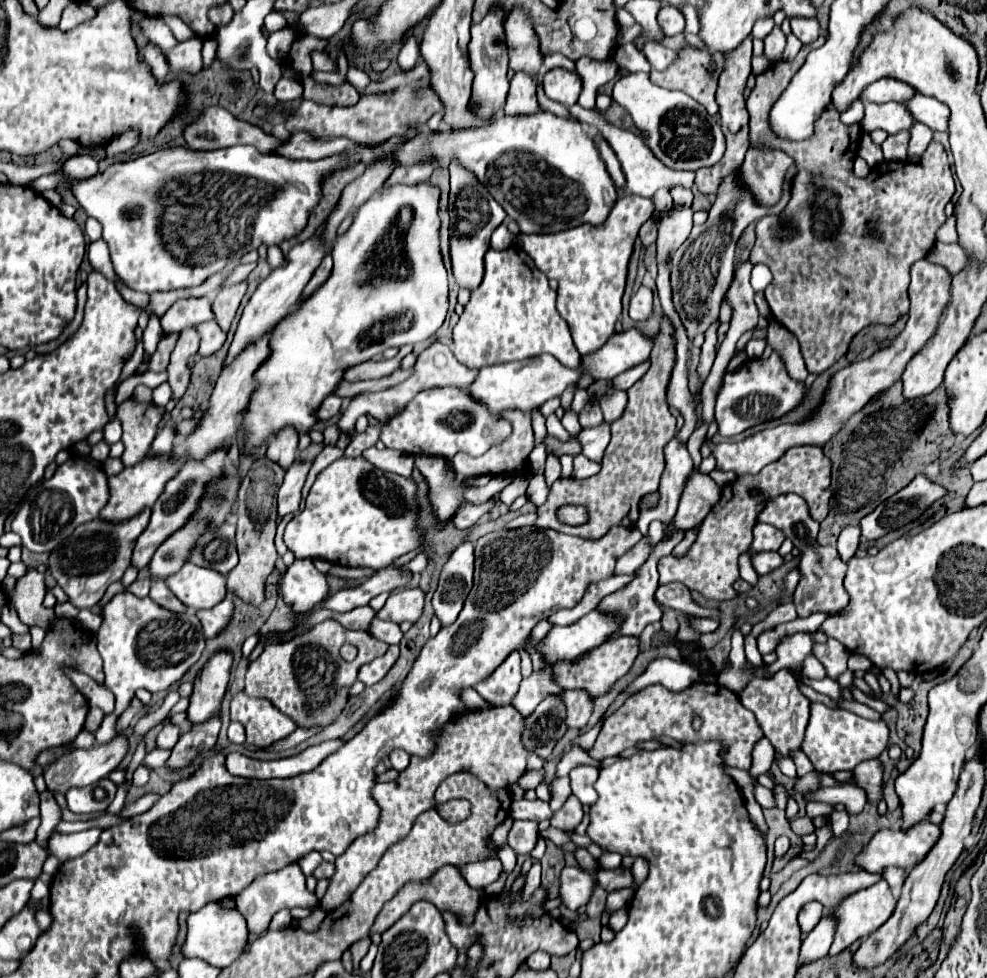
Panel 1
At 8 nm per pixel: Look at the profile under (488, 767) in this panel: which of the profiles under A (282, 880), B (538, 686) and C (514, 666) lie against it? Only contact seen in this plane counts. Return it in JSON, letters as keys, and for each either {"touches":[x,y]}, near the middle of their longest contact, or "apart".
{"A":{"touches":[321,906]},"B":{"touches":[517,710]},"C":{"touches":[501,705]}}

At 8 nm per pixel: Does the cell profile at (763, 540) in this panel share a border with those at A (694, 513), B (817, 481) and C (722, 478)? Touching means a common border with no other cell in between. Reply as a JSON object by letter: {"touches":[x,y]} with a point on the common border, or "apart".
{"A":"apart","B":{"touches":[753,535]},"C":"apart"}

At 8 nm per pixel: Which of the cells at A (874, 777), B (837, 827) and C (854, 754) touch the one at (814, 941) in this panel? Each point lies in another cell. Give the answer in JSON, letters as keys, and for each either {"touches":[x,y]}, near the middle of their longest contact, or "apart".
{"A":"apart","B":"apart","C":"apart"}

